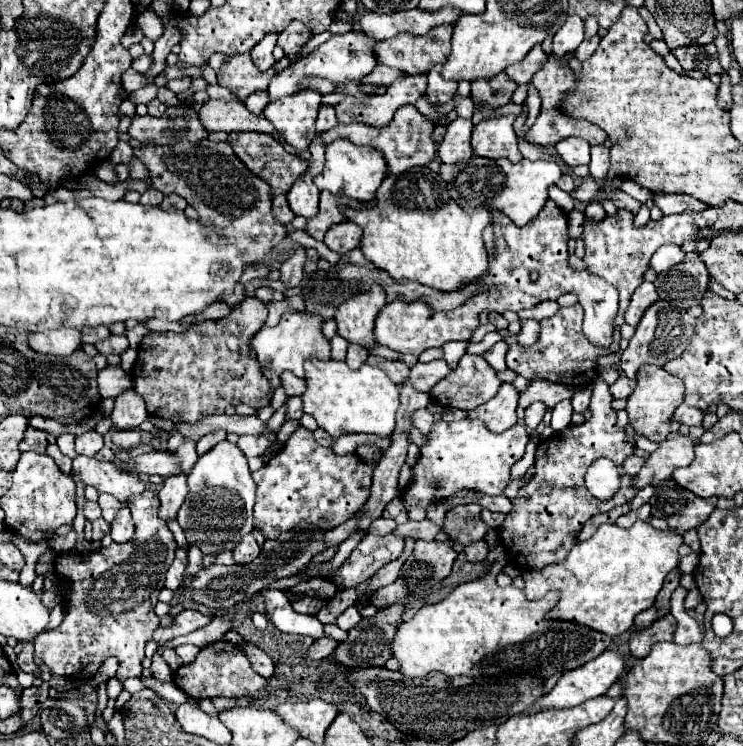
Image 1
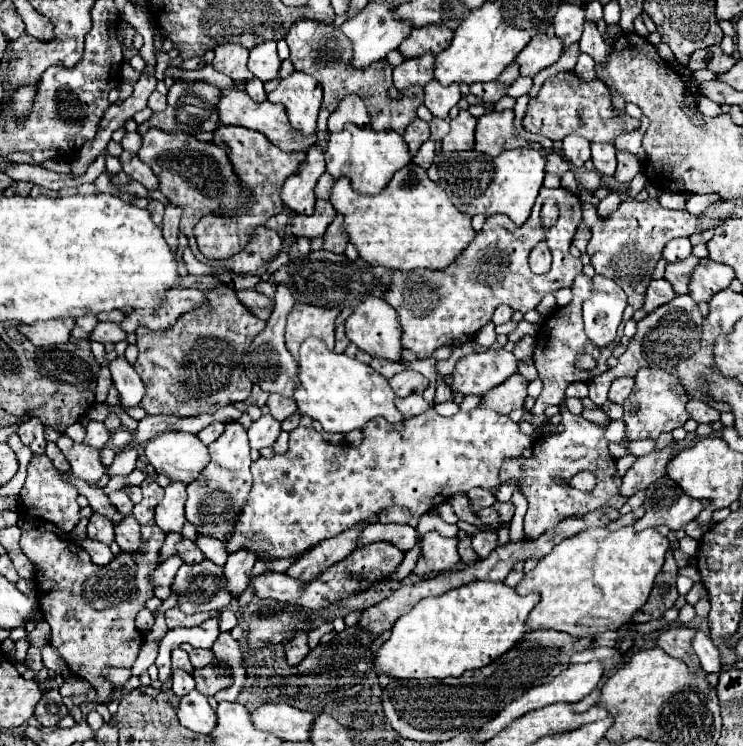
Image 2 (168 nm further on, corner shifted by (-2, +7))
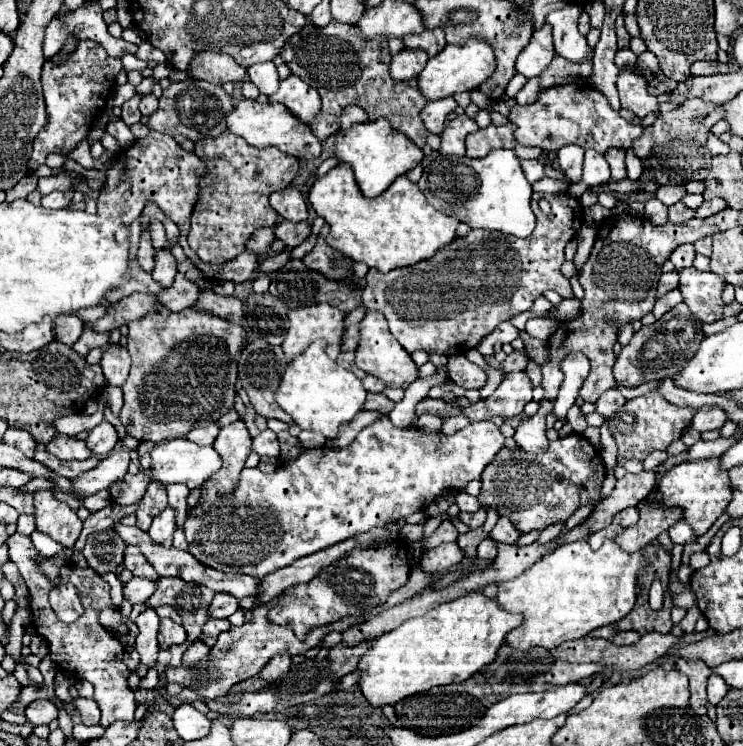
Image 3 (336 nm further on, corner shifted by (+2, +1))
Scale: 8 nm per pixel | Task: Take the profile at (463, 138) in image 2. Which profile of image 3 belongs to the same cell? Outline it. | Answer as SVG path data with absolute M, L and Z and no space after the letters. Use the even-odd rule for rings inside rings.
M458 114L454 120L448 122L448 126L442 132L442 144L440 144L440 154L444 156L462 156L466 154L464 140L468 134L476 132L478 124L468 118L466 114Z

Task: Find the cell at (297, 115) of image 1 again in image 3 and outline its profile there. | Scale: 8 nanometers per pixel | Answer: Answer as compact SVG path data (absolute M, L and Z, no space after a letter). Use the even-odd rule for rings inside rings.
M290 74L286 80L280 80L280 88L270 96L270 104L284 104L300 122L310 124L320 112L320 96L316 88Z

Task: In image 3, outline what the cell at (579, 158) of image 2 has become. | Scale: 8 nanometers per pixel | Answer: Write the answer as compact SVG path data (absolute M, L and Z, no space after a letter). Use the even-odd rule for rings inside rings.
M566 144L564 148L558 150L558 164L572 182L578 182L582 178L582 162L584 162L584 148Z

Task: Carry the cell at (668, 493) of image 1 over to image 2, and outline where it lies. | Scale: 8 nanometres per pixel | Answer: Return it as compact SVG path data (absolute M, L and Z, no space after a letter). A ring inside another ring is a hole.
M664 476L646 488L646 512L640 520L636 520L634 530L640 532L646 528L656 528L660 524L666 524L670 530L680 530L684 524L694 520L706 506L706 500L686 496L674 480Z

